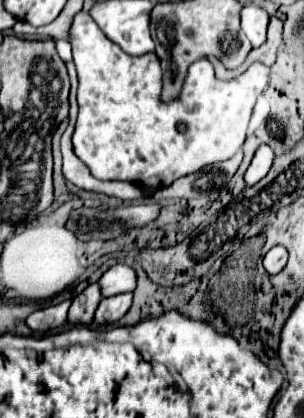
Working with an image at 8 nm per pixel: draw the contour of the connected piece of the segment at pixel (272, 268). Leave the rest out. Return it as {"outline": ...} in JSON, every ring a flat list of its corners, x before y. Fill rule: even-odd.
{"outline":[[275,245,273,249,267,251,267,255,263,259,263,265,265,265,267,273,271,273,271,275,283,271,283,267,287,265,287,249,283,245]]}

